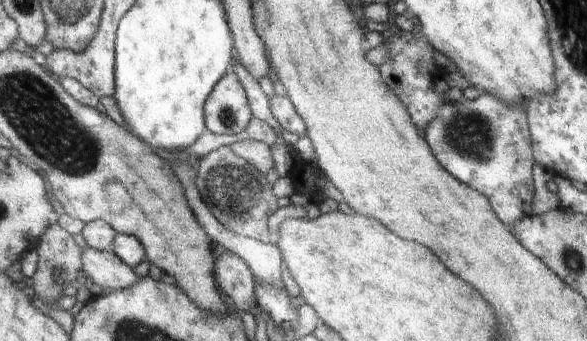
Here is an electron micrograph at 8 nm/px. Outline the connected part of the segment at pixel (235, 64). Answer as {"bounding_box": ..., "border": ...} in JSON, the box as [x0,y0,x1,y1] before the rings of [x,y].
{"bounding_box":[228,58,280,130],"border":[[[235,58],[235,60],[232,60],[232,65],[228,72],[234,73],[239,82],[241,82],[241,86],[243,86],[248,99],[252,118],[263,120],[265,124],[269,124],[271,128],[276,130],[280,125],[271,113],[268,96],[263,92],[257,80],[249,74],[249,70],[245,70],[245,66],[242,66]]]}

